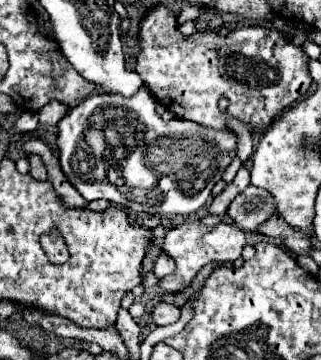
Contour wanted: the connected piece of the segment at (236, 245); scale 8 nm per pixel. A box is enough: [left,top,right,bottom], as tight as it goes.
[160,222,246,292]

